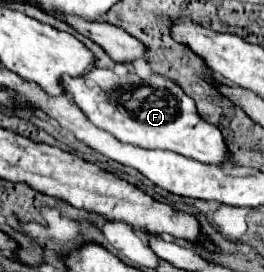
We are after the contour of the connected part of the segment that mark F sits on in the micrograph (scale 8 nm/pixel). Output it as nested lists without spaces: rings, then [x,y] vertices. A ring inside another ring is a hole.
[[[92,68],[80,78],[64,76],[60,86],[94,126],[114,134],[120,142],[154,150],[174,150],[206,164],[226,162],[226,144],[222,144],[218,128],[200,118],[194,100],[168,76],[150,74],[142,80],[134,72],[116,76],[114,70]]]

